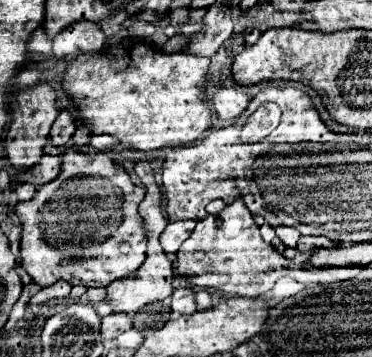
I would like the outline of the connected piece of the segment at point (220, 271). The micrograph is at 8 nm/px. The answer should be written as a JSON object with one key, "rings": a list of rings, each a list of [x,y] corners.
{"rings":[[[236,197],[232,203],[206,219],[198,221],[196,229],[182,243],[176,253],[176,275],[184,277],[190,285],[198,285],[204,289],[214,289],[224,295],[242,295],[242,297],[258,297],[266,289],[274,285],[278,277],[266,277],[268,271],[284,271],[290,269],[292,261],[288,261],[282,253],[278,253],[270,243],[260,237],[260,227],[254,221],[254,215],[242,203],[242,197]]]}

